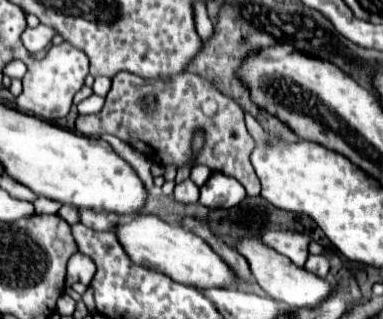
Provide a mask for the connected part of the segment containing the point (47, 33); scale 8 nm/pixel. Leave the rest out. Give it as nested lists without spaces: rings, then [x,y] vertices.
[[[40,24],[36,28],[26,28],[24,34],[22,34],[22,42],[28,48],[28,52],[36,54],[36,52],[48,48],[54,36],[56,36],[56,30],[52,26],[42,26]]]

